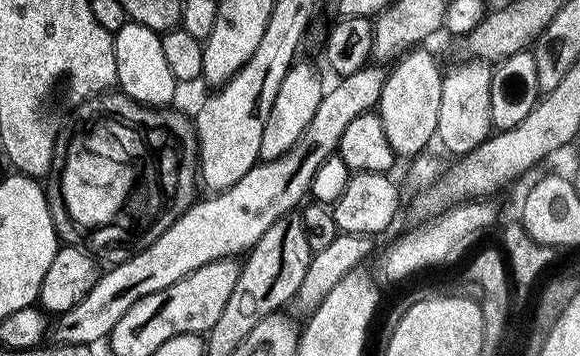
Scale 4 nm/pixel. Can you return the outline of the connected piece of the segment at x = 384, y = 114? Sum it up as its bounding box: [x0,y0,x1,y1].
[376,47,443,159]

